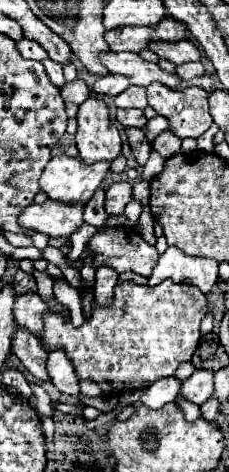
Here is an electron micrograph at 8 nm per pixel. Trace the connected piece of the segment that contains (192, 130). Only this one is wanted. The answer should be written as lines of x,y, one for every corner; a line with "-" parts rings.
161,82
147,86
149,106
159,116
169,118
169,130
179,138
199,138
213,124
208,96
199,86
185,90
169,90
167,86
161,86

